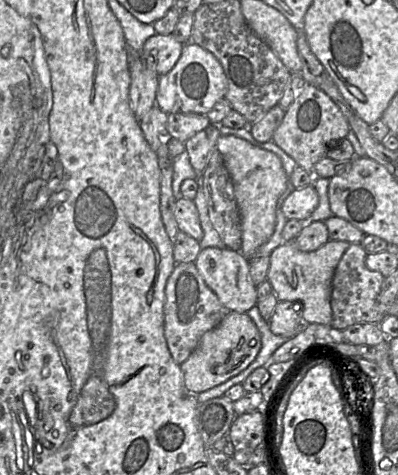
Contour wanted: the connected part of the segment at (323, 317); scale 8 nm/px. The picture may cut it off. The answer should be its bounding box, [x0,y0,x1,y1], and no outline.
[267,240,350,325]

